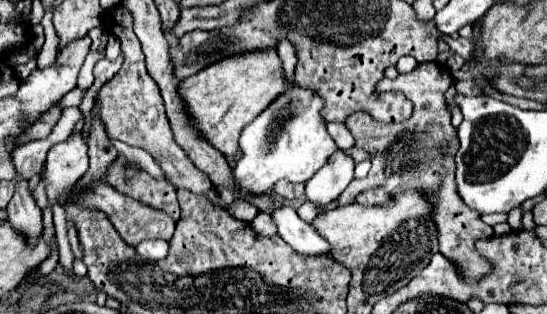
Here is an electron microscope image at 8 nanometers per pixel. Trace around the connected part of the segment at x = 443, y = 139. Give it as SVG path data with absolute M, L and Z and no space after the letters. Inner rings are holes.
M422 63L422 65L418 65L418 69L414 69L412 73L398 75L396 79L386 79L386 77L384 77L384 79L378 83L378 87L376 87L378 93L382 93L382 91L400 91L400 93L404 93L404 95L414 103L414 113L412 113L412 117L410 117L408 121L404 121L404 123L392 123L392 125L374 121L368 113L362 113L362 111L352 113L352 115L344 121L344 125L346 125L346 127L352 131L352 135L356 137L356 147L362 147L362 149L366 149L366 151L372 155L372 169L370 169L370 173L368 173L364 179L354 179L354 181L346 187L346 191L338 197L338 203L340 203L340 205L348 205L348 203L354 201L354 197L356 197L358 193L362 193L362 191L366 191L366 189L374 189L374 187L384 187L384 189L388 191L388 195L406 191L406 189L410 189L410 187L424 191L424 193L432 199L432 203L436 205L436 209L434 209L434 213L436 213L436 215L434 215L434 221L436 221L436 225L438 225L440 253L442 253L444 257L448 257L448 259L456 265L458 275L460 275L462 281L470 281L470 283L472 283L472 281L480 281L482 277L490 275L490 271L492 271L492 265L476 251L474 243L480 241L480 239L492 237L494 231L492 231L492 227L484 225L482 219L480 219L480 215L478 215L476 211L470 211L470 209L466 207L466 203L460 199L460 195L456 193L454 165L452 165L452 159L454 159L456 147L458 147L458 145L456 145L456 129L454 129L452 123L450 123L450 111L448 111L448 107L446 107L446 103L444 103L444 93L448 91L450 85L452 85L452 77L450 77L448 69L442 67L442 65L438 65L438 63ZM444 145L450 145L452 155L446 155L446 157L440 155L440 147L444 147Z

